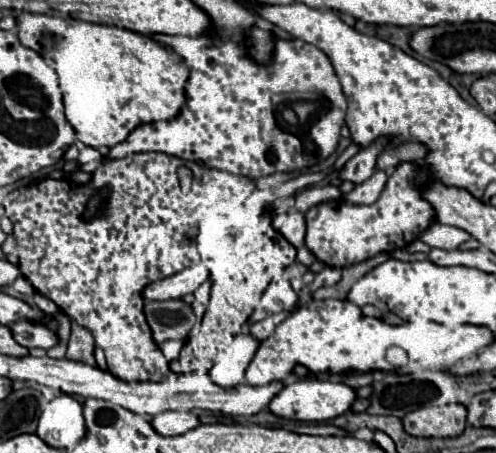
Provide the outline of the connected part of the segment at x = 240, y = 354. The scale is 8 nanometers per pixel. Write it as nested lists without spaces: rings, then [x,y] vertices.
[[[239,333],[231,341],[231,345],[217,357],[213,367],[209,369],[209,377],[213,383],[221,387],[235,387],[245,381],[245,369],[251,363],[259,341],[249,333]]]

